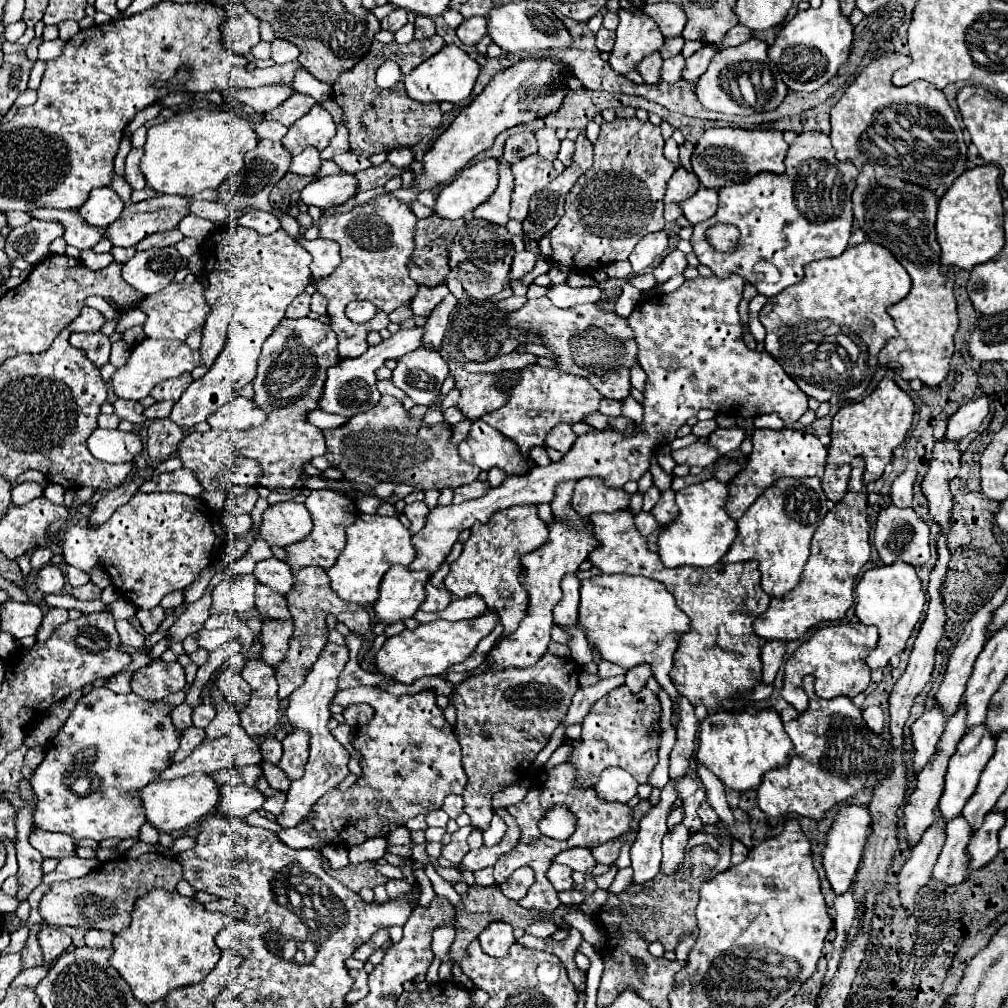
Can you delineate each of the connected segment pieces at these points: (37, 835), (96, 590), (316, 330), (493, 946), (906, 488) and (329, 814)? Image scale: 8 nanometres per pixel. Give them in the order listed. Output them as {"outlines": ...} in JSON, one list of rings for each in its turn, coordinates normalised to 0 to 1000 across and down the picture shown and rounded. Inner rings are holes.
{"outlines":[[[[37,823],[29,829],[29,835],[35,843],[41,845],[43,851],[61,853],[61,851],[66,851],[66,849],[74,849],[74,833],[66,827]]],[[[88,577],[88,579],[82,579],[78,583],[72,583],[72,591],[76,595],[96,595],[100,591],[100,583],[94,581],[92,577]]],[[[281,315],[261,341],[255,373],[251,377],[253,399],[265,409],[265,419],[257,425],[235,431],[215,431],[213,427],[203,431],[189,429],[180,437],[176,448],[182,456],[182,462],[191,466],[201,484],[207,486],[209,476],[217,466],[229,462],[233,452],[245,452],[257,456],[261,464],[259,482],[279,488],[291,486],[295,474],[301,470],[301,460],[311,452],[320,452],[322,448],[318,427],[307,423],[303,413],[305,409],[313,407],[313,397],[322,381],[324,367],[334,359],[334,331],[326,321],[309,315]]],[[[487,915],[477,927],[475,935],[481,946],[485,948],[499,948],[511,935],[509,921],[501,915]]],[[[898,466],[896,470],[890,472],[890,476],[886,478],[886,484],[884,484],[884,496],[888,502],[892,502],[892,504],[904,502],[908,472],[910,472],[908,466]]],[[[354,681],[336,685],[329,697],[364,697],[372,702],[368,718],[380,718],[380,726],[364,726],[366,718],[354,722],[350,740],[360,748],[360,770],[346,784],[330,784],[320,790],[311,806],[311,827],[324,837],[352,839],[370,829],[384,829],[414,808],[426,808],[438,802],[445,788],[459,788],[463,778],[457,760],[457,740],[439,704],[434,700],[434,688],[420,685],[412,690],[392,690],[374,681]]]]}

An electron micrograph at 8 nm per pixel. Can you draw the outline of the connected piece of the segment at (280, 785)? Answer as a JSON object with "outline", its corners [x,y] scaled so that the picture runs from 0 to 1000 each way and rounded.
{"outline":[[[259,758],[259,762],[261,762],[261,768],[263,768],[263,772],[265,772],[265,776],[269,778],[269,782],[273,782],[273,784],[285,784],[287,782],[287,774],[285,774],[285,770],[281,770],[281,766],[279,766],[279,762],[277,760],[267,760],[267,758]]]}

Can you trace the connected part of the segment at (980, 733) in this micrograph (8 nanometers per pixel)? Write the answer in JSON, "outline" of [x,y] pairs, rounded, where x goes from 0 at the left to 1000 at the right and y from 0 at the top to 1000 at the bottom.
{"outline":[[[977,716],[959,724],[959,728],[949,738],[949,746],[941,754],[941,764],[938,768],[938,784],[936,784],[936,790],[934,790],[932,800],[930,800],[932,806],[938,810],[938,813],[943,813],[945,810],[953,808],[959,794],[965,790],[965,786],[971,778],[971,770],[987,746],[987,738],[989,738],[989,730],[981,724],[981,720]]]}

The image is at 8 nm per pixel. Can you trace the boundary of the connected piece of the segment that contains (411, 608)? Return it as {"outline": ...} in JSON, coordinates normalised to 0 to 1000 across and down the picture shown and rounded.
{"outline":[[[386,563],[384,571],[380,571],[380,575],[378,575],[376,593],[374,593],[372,601],[370,601],[372,613],[376,615],[374,619],[370,619],[372,629],[380,629],[380,625],[386,619],[392,619],[392,617],[400,617],[404,613],[410,613],[412,607],[416,605],[418,597],[422,595],[422,579],[424,577],[426,577],[424,567],[408,567],[404,563]]]}

